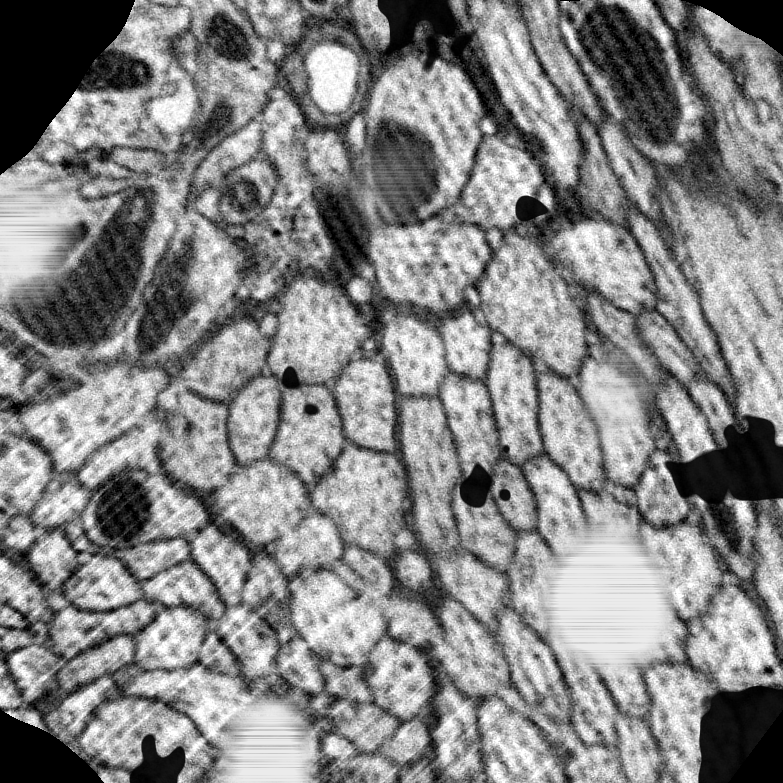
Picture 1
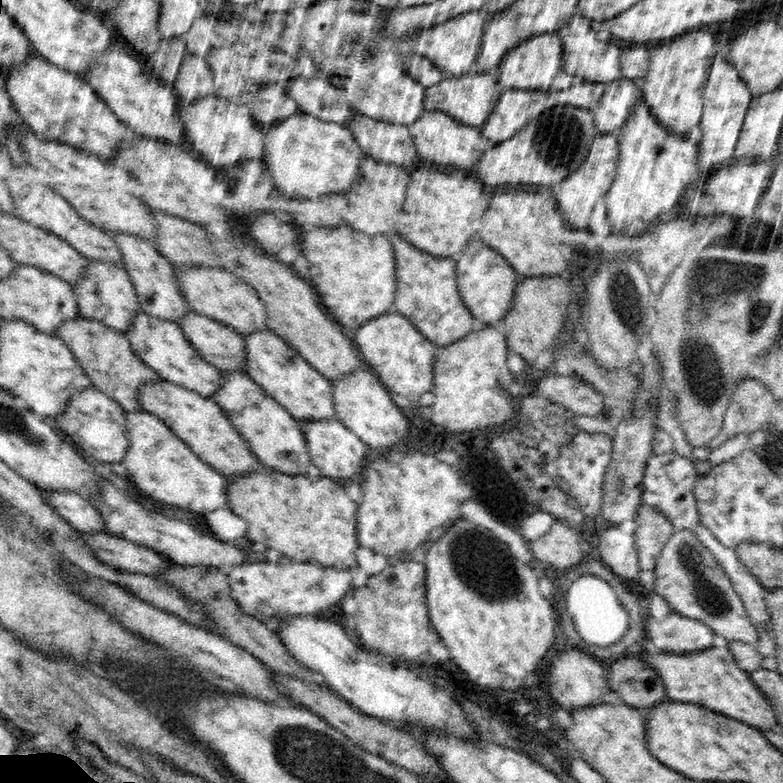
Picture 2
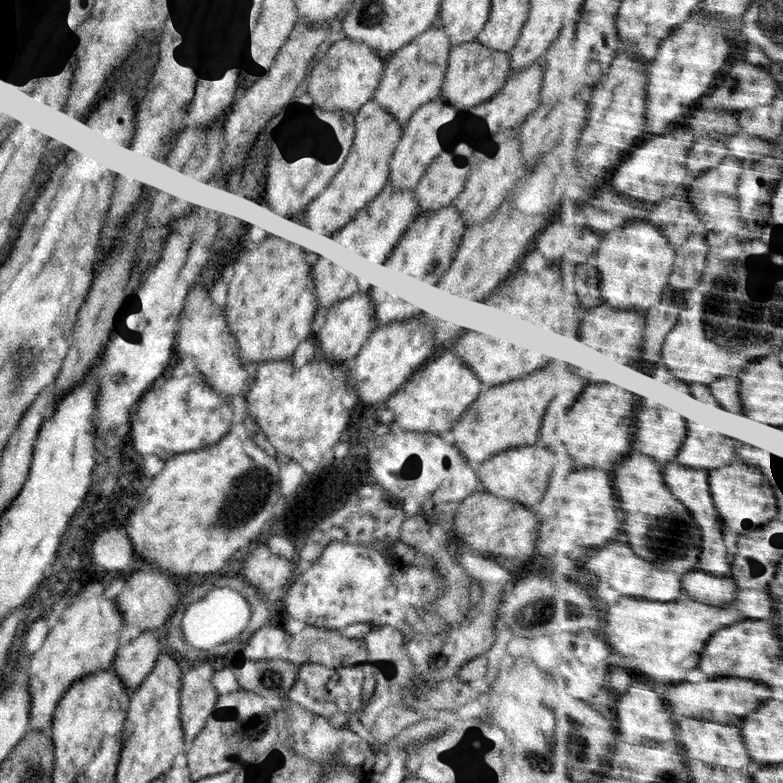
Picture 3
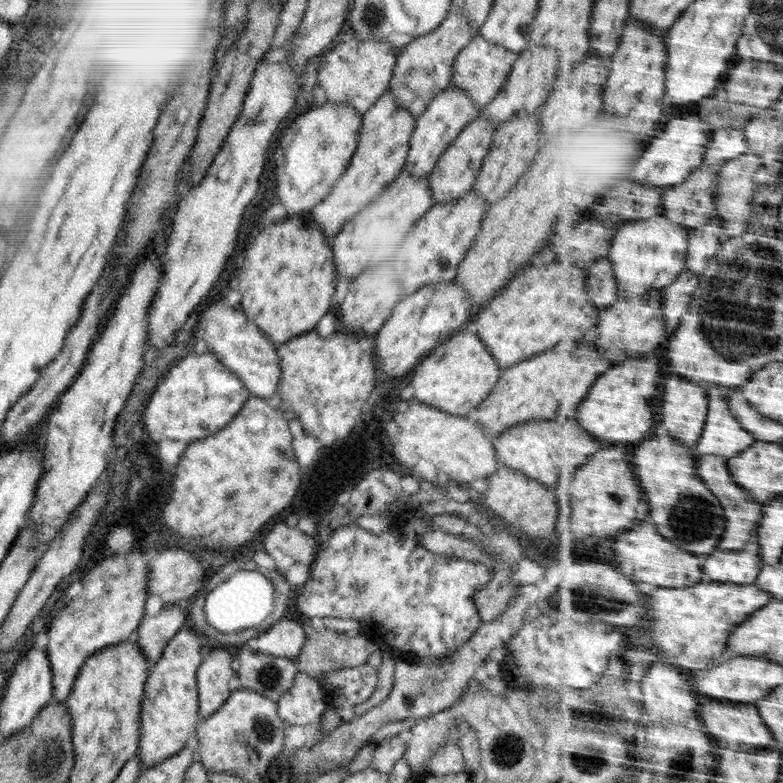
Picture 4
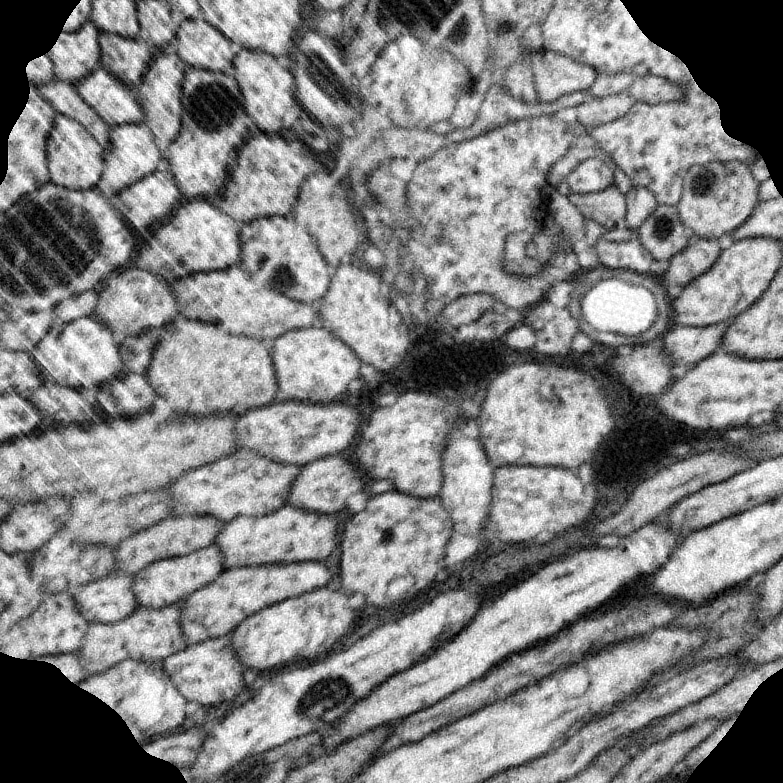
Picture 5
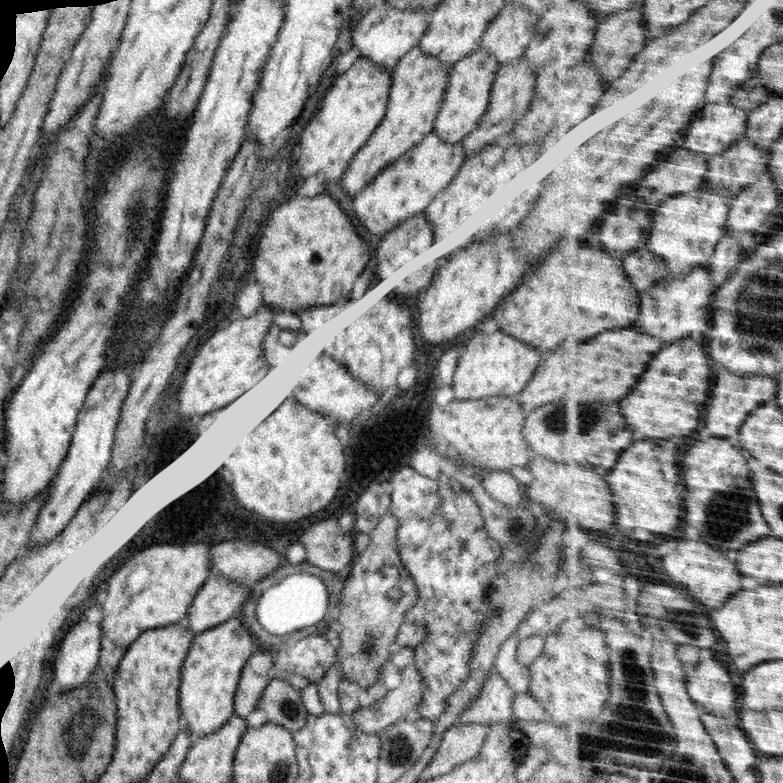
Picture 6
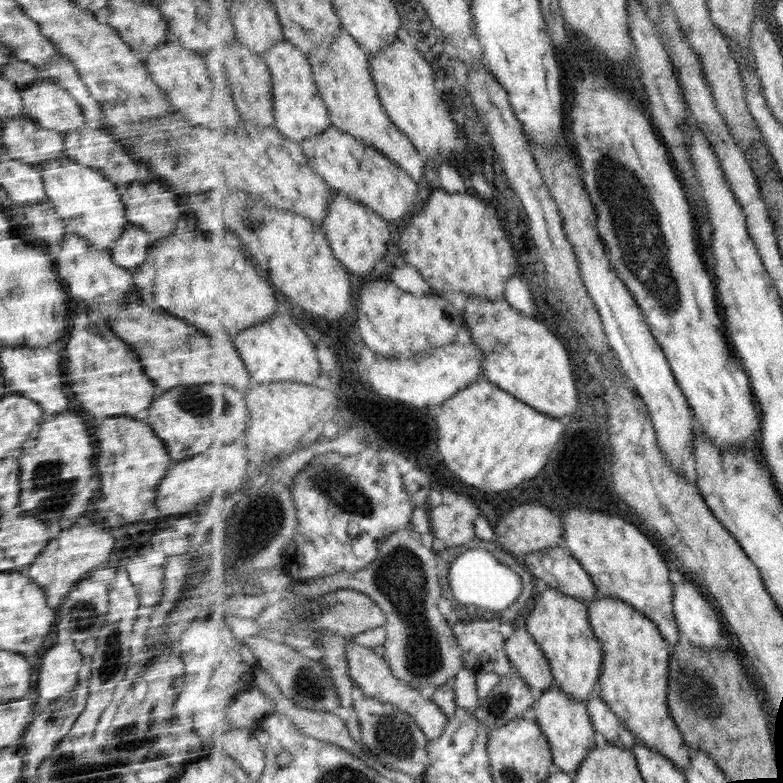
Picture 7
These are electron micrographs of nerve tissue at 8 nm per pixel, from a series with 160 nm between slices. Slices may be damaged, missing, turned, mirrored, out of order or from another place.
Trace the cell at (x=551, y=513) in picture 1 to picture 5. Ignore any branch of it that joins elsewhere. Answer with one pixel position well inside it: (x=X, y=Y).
(x=168, y=580)

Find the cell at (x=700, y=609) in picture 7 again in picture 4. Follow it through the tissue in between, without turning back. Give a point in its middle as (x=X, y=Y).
(x=29, y=691)

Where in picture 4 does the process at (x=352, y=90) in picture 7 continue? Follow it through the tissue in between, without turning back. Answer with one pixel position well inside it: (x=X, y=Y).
(x=385, y=133)

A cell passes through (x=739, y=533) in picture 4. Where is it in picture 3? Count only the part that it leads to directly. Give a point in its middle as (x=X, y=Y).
(x=695, y=487)

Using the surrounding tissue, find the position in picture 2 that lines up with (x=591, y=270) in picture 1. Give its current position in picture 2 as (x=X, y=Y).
(x=281, y=598)

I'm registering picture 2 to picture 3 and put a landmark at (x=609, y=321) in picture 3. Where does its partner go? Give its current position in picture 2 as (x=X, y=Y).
(x=353, y=171)

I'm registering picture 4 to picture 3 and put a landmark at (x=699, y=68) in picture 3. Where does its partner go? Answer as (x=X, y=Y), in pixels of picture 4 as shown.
(x=698, y=70)

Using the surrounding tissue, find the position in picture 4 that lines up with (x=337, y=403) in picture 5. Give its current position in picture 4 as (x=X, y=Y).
(x=428, y=350)

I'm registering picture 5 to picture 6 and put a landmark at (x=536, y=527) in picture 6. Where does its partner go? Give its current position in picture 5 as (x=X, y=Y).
(x=357, y=206)

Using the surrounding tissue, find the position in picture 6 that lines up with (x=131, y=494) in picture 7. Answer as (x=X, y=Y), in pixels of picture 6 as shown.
(x=660, y=505)

